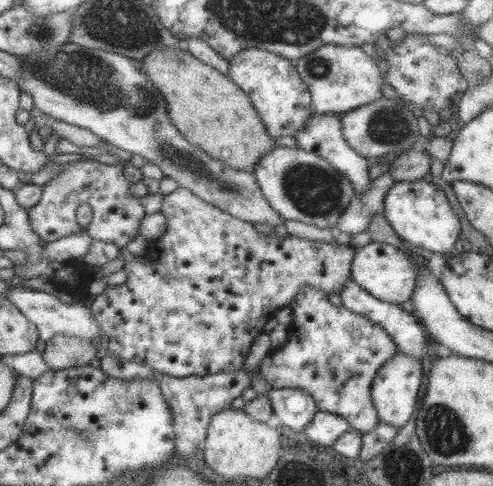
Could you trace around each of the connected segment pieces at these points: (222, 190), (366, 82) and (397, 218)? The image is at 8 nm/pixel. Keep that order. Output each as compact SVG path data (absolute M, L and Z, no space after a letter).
M68 42L65 48L50 48L20 56L20 77L13 80L21 92L31 96L35 109L42 114L77 126L98 136L105 144L111 144L130 154L138 154L145 162L157 165L164 176L173 179L179 187L185 187L201 200L228 212L231 216L248 223L267 223L273 228L283 225L281 218L263 198L259 185L249 171L238 171L220 160L211 158L206 152L187 142L171 125L167 107L159 91L148 82L140 71L140 61L129 59L113 52L95 48L84 48Z
M323 44L317 50L294 60L294 65L310 92L310 107L314 113L345 114L381 96L381 72L375 64L375 58L367 56L360 47Z
M423 179L393 183L385 191L382 211L397 236L431 253L452 252L455 241L461 236L459 219L451 211L443 191Z

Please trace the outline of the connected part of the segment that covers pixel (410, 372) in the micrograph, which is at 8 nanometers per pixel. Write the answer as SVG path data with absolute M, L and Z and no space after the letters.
M395 351L390 359L377 368L370 384L370 399L376 410L378 422L391 424L395 428L407 422L415 408L421 378L423 378L423 372L420 360L401 351Z

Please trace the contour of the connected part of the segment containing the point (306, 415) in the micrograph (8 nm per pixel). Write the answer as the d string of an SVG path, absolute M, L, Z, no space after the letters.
M272 388L263 395L269 401L272 413L279 418L281 426L287 426L295 432L302 431L317 411L315 401L299 389Z

